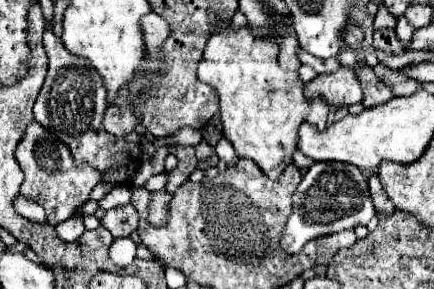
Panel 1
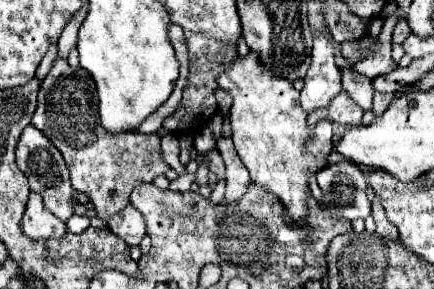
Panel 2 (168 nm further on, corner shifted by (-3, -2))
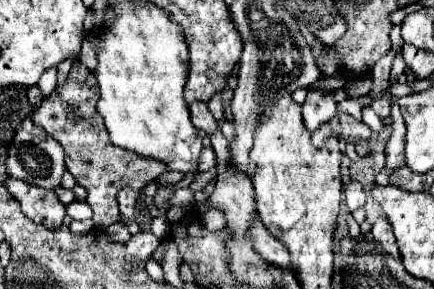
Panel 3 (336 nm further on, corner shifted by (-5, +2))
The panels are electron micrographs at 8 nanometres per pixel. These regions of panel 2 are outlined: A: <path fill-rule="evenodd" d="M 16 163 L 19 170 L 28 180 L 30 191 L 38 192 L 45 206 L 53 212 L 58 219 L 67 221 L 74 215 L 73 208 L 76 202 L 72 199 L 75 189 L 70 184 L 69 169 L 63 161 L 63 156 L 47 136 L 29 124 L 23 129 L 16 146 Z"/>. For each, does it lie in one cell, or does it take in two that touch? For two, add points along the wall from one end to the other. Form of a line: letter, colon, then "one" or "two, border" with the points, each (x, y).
A: one

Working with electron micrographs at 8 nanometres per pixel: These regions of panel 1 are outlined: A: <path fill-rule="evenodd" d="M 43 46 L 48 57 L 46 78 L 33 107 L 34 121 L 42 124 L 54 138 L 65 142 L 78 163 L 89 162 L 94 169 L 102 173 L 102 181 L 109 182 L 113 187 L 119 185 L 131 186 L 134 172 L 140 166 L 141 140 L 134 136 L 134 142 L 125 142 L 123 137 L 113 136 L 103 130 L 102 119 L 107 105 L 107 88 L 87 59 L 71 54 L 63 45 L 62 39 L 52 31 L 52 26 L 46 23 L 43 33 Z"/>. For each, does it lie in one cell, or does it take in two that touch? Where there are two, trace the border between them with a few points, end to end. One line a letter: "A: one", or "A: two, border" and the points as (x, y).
A: one

